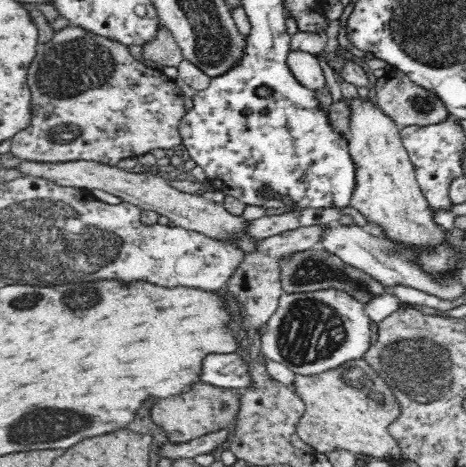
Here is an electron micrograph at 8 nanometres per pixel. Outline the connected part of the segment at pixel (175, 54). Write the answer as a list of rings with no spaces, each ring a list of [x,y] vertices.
[[[163,25],[160,26],[154,42],[142,49],[144,58],[152,60],[152,62],[158,62],[164,67],[177,67],[185,59],[176,37]]]

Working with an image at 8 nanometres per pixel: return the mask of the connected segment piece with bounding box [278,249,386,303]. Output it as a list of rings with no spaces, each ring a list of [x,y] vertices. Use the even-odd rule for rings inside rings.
[[[307,250],[300,254],[292,254],[284,258],[278,266],[281,270],[280,289],[284,293],[292,294],[295,292],[312,292],[313,290],[322,290],[327,288],[336,288],[344,290],[358,300],[365,303],[368,297],[374,293],[383,293],[386,291],[380,283],[360,270],[355,270],[342,263],[336,255],[332,255],[326,250]]]

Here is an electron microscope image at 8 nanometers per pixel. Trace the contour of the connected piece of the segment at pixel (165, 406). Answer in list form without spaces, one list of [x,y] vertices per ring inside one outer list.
[[[192,384],[181,393],[173,397],[159,398],[154,401],[150,409],[151,419],[164,431],[163,438],[174,443],[188,442],[189,440],[226,428],[229,422],[234,422],[239,407],[239,389],[224,389],[210,384]]]

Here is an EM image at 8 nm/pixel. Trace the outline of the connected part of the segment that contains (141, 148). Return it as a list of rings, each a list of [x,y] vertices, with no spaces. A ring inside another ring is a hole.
[[[66,26],[56,31],[50,42],[38,46],[26,82],[32,94],[30,122],[11,138],[11,152],[22,161],[87,160],[114,166],[122,158],[140,157],[154,148],[168,149],[181,144],[179,126],[187,110],[184,94],[175,81],[136,61],[125,46],[79,26]]]

